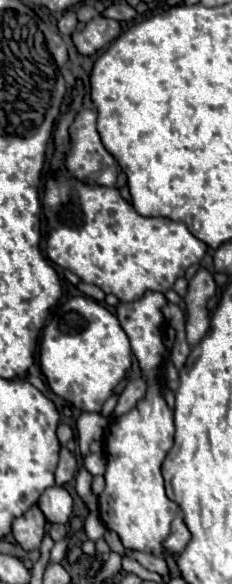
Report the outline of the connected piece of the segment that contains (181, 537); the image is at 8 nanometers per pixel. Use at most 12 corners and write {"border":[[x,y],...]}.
{"border":[[182,516],[172,522],[164,542],[170,554],[180,554],[190,542],[190,530]]}

